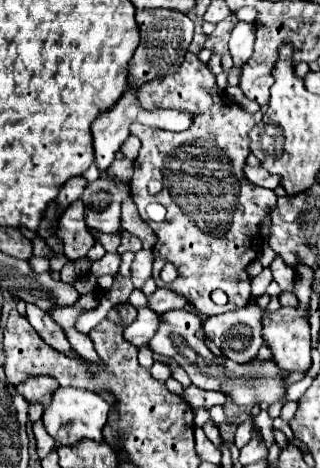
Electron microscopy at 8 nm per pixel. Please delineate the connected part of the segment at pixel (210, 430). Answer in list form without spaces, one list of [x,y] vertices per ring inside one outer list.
[[[209,420],[204,426],[203,430],[207,436],[207,438],[218,448],[220,449],[223,440],[220,435],[220,431],[217,427],[215,427],[212,420]]]

